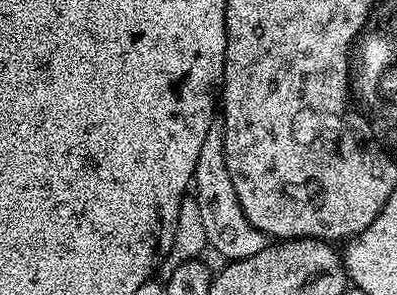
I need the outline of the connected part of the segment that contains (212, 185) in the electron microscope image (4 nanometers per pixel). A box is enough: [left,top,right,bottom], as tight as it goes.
[193,124,269,260]

